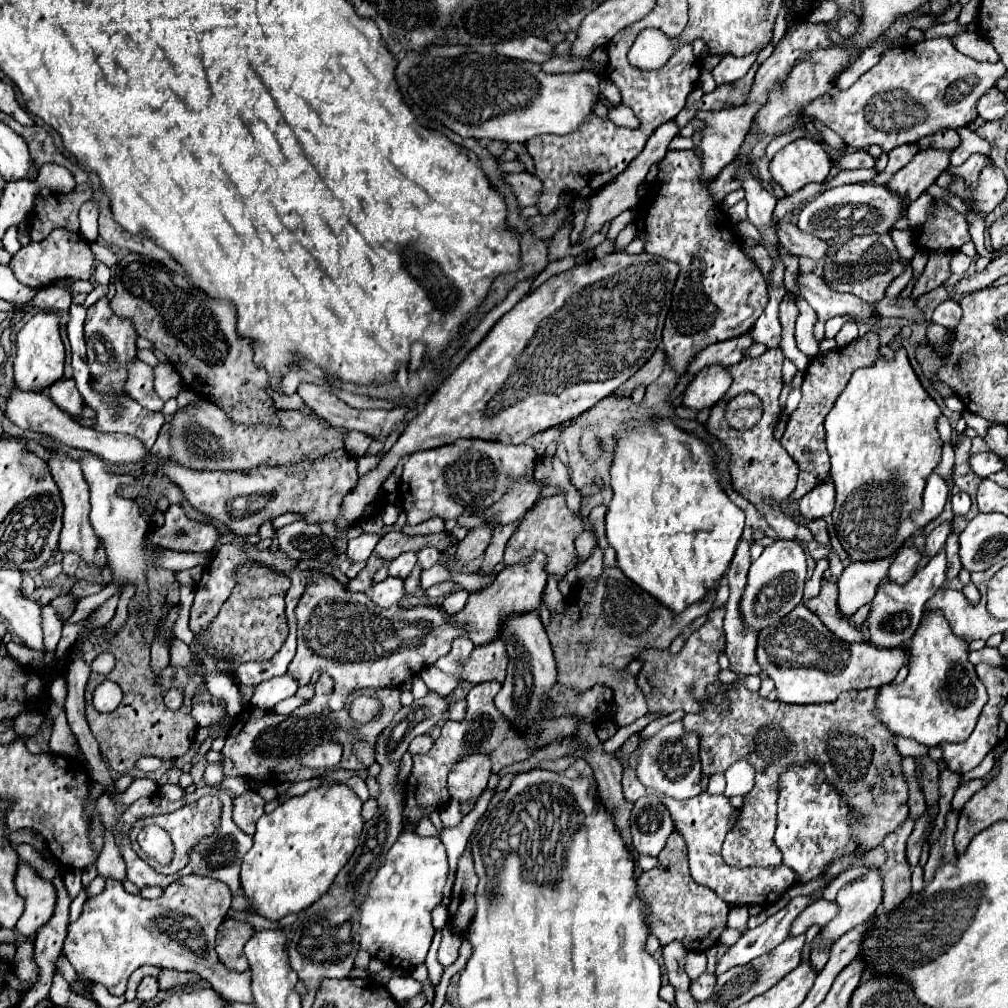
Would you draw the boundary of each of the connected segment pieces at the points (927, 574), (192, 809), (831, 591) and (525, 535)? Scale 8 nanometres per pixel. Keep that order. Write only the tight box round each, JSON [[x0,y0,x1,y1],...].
[[866,550,946,648],[130,796,222,875],[806,584,862,642],[504,496,582,576]]

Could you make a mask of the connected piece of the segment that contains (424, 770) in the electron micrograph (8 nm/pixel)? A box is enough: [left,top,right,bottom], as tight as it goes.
[404,682,534,830]

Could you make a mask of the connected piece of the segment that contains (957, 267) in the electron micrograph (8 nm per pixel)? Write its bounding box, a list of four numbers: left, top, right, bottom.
[952,252,972,274]

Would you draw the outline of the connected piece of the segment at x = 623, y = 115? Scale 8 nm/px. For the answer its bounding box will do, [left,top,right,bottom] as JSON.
[608,104,638,128]

